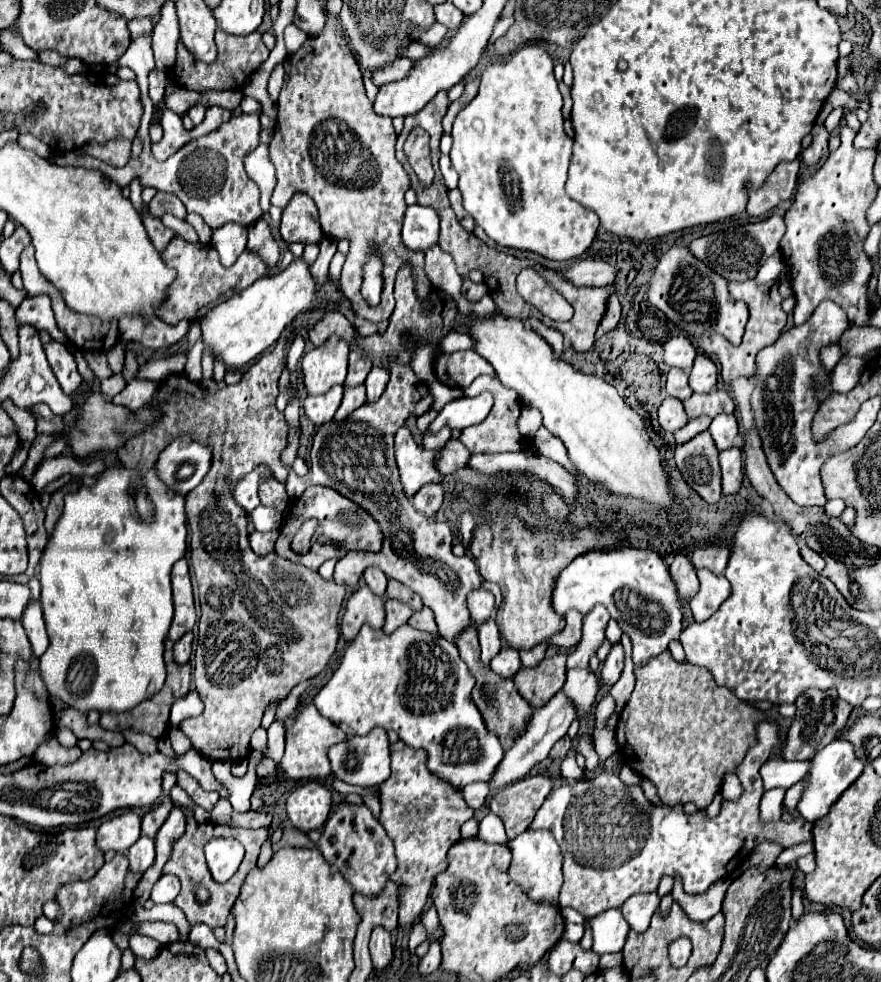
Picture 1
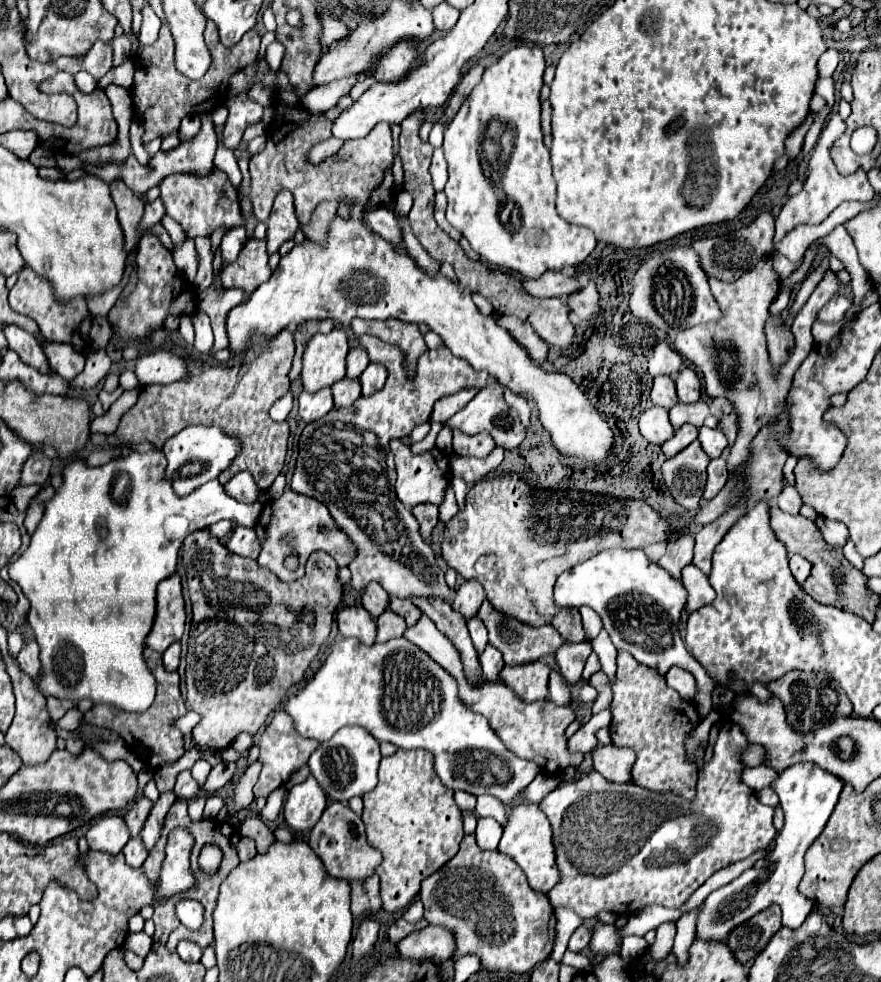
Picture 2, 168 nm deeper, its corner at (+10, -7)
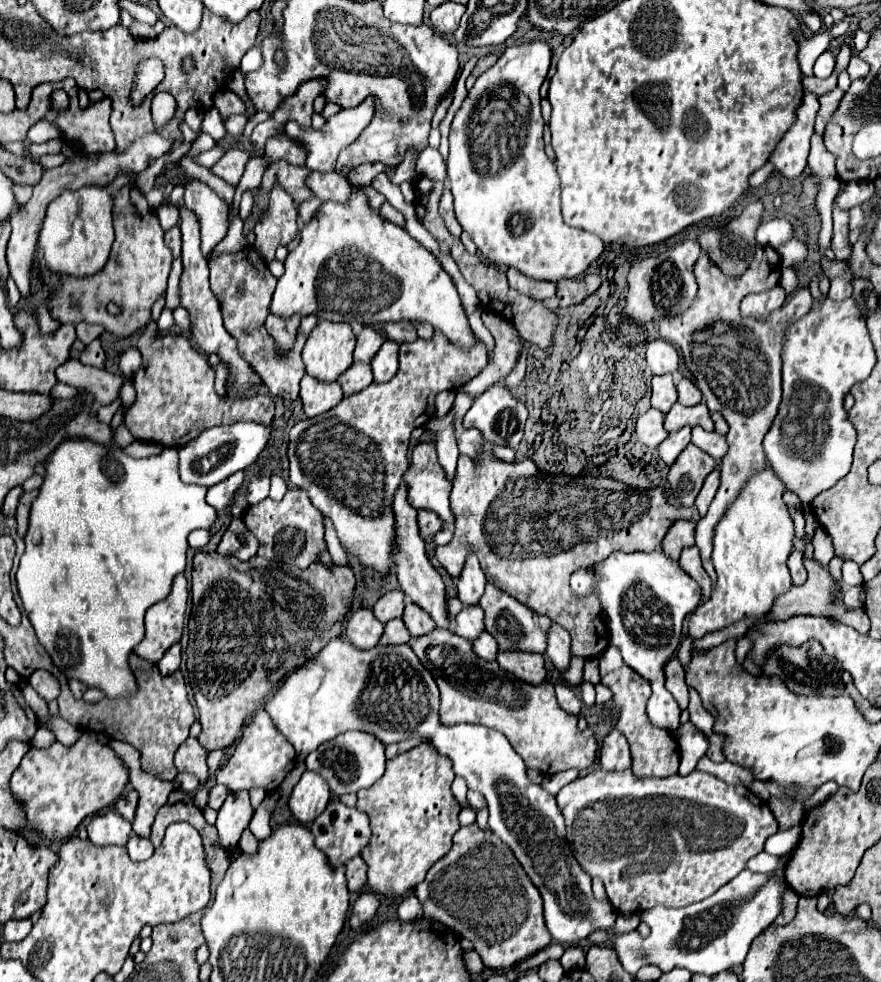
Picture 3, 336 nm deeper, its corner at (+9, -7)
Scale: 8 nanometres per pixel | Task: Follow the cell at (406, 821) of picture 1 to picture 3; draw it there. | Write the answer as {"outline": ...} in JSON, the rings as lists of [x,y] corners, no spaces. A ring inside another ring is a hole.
{"outline":[[[423,742],[399,754],[397,758],[387,760],[387,770],[383,778],[375,782],[371,788],[357,792],[357,798],[359,798],[357,808],[369,816],[371,832],[373,832],[369,846],[363,848],[361,852],[365,864],[369,866],[367,874],[369,874],[369,886],[373,892],[387,896],[387,898],[407,896],[415,888],[415,884],[419,884],[425,878],[427,870],[451,850],[453,836],[461,828],[459,818],[457,818],[461,812],[461,806],[451,794],[453,778],[455,774],[453,774],[451,760]]]}

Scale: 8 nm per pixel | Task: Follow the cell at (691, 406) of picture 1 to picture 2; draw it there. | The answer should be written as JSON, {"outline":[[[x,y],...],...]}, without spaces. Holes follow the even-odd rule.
{"outline":[[[704,400],[694,402],[694,404],[682,404],[678,402],[674,408],[670,408],[670,424],[674,428],[680,428],[682,424],[694,424],[694,426],[704,426],[712,424],[714,416],[708,410],[708,404]]]}

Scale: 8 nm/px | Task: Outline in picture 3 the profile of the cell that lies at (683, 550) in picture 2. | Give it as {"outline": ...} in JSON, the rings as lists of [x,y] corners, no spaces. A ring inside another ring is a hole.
{"outline":[[[677,520],[663,540],[663,552],[671,560],[679,560],[679,552],[683,552],[683,548],[691,548],[691,546],[695,546],[695,522]]]}

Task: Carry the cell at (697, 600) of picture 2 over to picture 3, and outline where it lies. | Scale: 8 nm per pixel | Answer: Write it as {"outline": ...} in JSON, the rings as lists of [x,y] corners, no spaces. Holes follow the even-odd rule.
{"outline":[[[697,546],[693,548],[685,548],[681,552],[681,558],[679,558],[679,566],[701,586],[701,592],[703,592],[703,600],[709,600],[711,596],[711,588],[713,588],[713,582],[711,578],[707,576],[707,572],[703,570],[701,566],[701,560],[699,560],[699,550]]]}

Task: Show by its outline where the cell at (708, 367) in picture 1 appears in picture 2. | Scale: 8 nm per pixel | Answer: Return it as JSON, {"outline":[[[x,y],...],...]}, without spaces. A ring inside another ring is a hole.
{"outline":[[[684,368],[676,378],[678,400],[684,404],[692,404],[700,400],[700,380],[692,368]]]}

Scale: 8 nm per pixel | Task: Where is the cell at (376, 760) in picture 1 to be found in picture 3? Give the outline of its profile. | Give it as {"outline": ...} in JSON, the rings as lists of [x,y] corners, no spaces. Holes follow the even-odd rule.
{"outline":[[[351,730],[351,732],[339,734],[335,740],[323,742],[315,752],[311,752],[305,758],[305,764],[307,764],[307,770],[319,772],[319,776],[327,780],[329,790],[335,796],[355,794],[361,788],[373,786],[385,774],[385,746],[367,732]]]}

